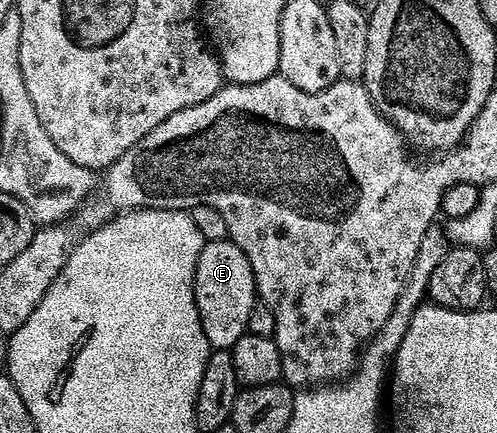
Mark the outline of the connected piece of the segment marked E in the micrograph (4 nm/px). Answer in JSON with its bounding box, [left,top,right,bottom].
[196,240,258,351]

